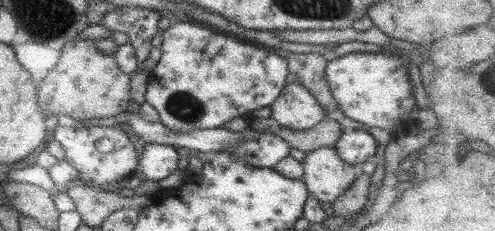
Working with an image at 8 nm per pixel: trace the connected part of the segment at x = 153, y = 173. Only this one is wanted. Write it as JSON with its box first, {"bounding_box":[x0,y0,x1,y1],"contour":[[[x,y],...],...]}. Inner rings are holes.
{"bounding_box":[137,143,179,180],"contour":[[[149,143],[142,150],[137,168],[146,179],[161,180],[177,170],[179,157],[176,149],[172,146]]]}

